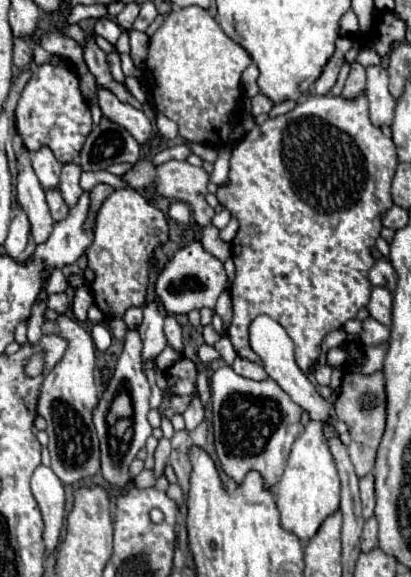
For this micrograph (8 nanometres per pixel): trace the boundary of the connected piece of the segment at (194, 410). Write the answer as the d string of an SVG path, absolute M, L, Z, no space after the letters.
M195 397L191 401L191 405L187 407L187 411L183 413L183 419L185 419L185 429L187 431L193 431L203 421L203 405L201 405L199 397Z

